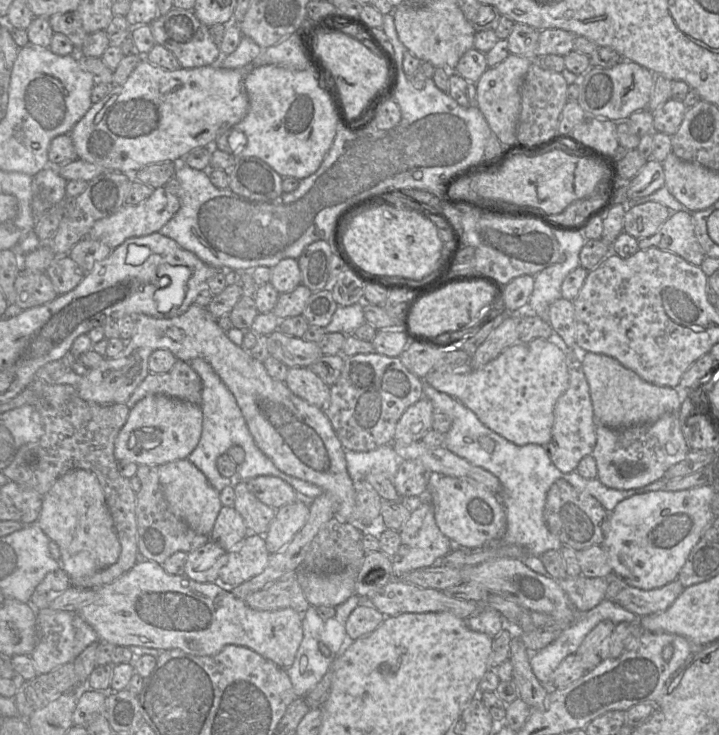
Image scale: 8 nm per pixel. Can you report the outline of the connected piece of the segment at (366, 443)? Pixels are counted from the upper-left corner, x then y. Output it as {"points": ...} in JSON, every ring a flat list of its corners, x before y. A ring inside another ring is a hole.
{"points":[[376,352,344,357,344,365,337,382,330,387,330,401,324,409,332,427,345,449,366,452,391,444,398,420,405,410,423,396,423,379,412,374,399,357,388,357]]}

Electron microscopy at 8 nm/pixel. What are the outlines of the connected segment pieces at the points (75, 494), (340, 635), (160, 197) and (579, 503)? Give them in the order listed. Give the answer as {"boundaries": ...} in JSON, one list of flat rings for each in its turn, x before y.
{"boundaries":[[[76,469,59,478,43,496,37,525,43,530,48,539,58,546,61,554,61,568,66,572,69,579,91,576,114,565,119,559,121,546,114,528,114,522,103,489,92,472]],[[354,593,342,604,335,607,336,614,327,620,321,619,317,614,317,607,311,605,304,614,301,614,303,639,293,664,283,668,290,678,296,697,304,697,314,688,329,670,333,660,345,650,348,643,348,635,345,629,346,621,351,612,364,600,366,598,362,598]],[[159,187,154,189,150,197,143,202,137,205,125,204,112,215,96,221,86,237,99,240,111,249,115,249,128,238,159,232,179,209,179,197,167,191,165,187]],[[558,479,547,492,543,517,548,530,557,536,563,545,579,551,602,543,609,513,593,496,576,489,564,479]]]}

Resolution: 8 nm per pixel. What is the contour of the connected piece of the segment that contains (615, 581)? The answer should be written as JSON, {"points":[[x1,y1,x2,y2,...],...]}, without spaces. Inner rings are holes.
{"points":[[613,572,605,579,607,581,605,598,638,617,666,610,684,589,677,579,660,588,650,590,630,586]]}

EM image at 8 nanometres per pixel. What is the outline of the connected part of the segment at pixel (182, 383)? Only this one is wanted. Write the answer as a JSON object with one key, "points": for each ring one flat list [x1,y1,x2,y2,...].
{"points":[[177,359,169,372,150,373,125,404,131,409,146,396,154,394,162,394,201,405,202,381,188,363]]}

